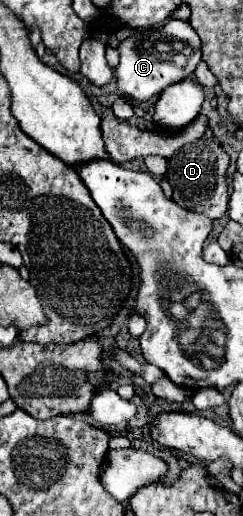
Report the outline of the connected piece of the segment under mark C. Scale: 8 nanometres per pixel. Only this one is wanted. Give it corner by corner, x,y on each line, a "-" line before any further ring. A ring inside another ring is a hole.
172,19
162,29
148,29
148,31
136,31
120,45
120,65
116,67
116,79
118,89
124,97
130,97
134,101
148,101
154,95
158,95
168,83
186,79
194,73
198,63
202,61
202,49
200,49
200,37
196,31
192,31
188,21
-
178,47
188,47
188,63
184,67
178,67
174,63
174,55
180,53

